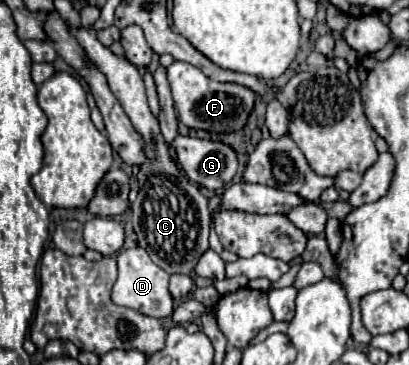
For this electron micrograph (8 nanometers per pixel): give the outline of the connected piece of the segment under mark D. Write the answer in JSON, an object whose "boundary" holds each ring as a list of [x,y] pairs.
{"boundary":[[[142,247],[124,249],[118,255],[118,279],[112,289],[112,301],[116,305],[130,307],[130,309],[140,311],[150,317],[158,317],[158,319],[170,317],[172,309],[174,309],[174,299],[168,291],[168,279],[170,279],[170,275],[162,267],[152,263],[146,249],[142,249]]]}

